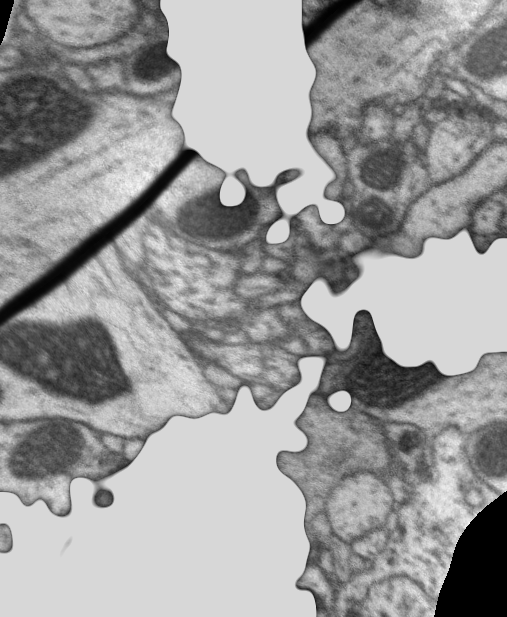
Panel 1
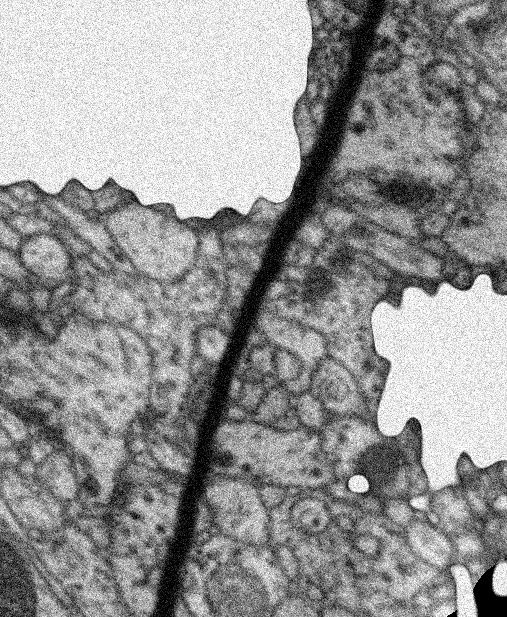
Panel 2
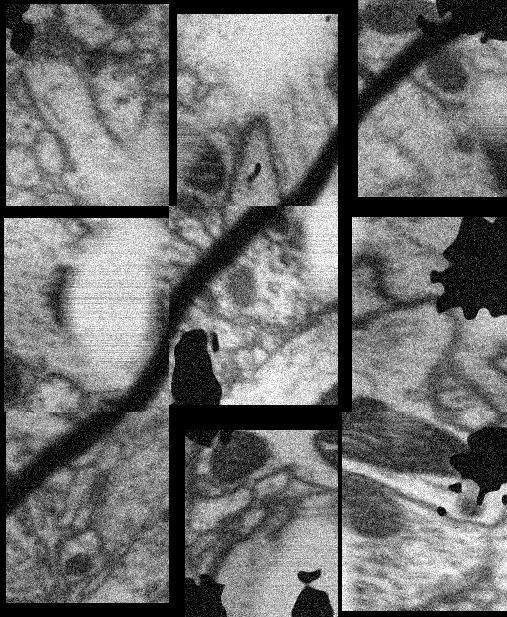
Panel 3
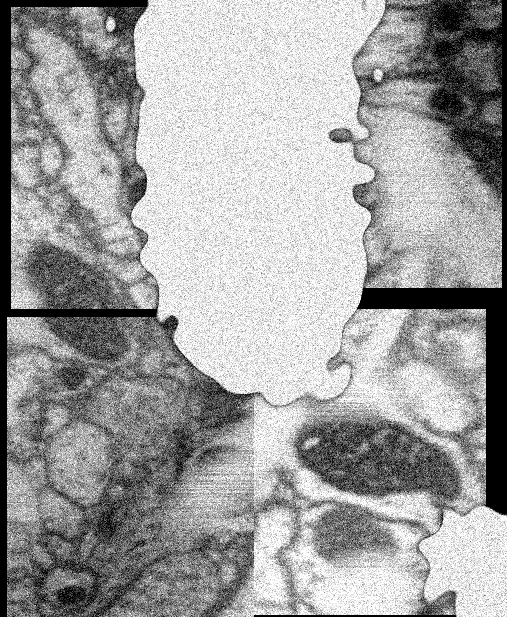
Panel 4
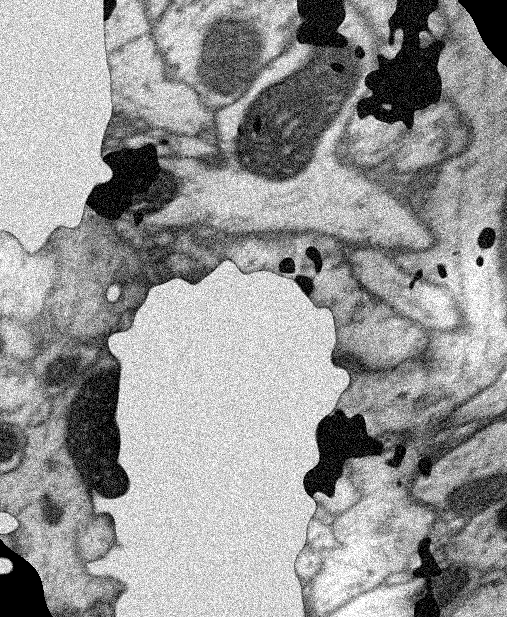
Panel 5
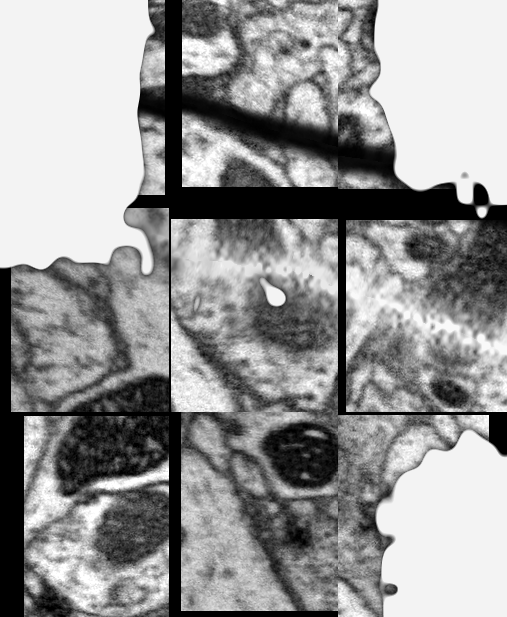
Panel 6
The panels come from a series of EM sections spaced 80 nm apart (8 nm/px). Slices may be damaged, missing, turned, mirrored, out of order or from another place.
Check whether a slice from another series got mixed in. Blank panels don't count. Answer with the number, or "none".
2

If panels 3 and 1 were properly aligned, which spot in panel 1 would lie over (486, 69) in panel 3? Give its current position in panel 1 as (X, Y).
(124, 51)

